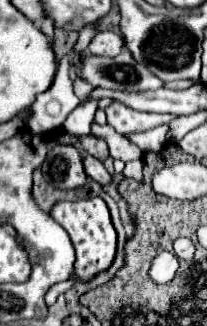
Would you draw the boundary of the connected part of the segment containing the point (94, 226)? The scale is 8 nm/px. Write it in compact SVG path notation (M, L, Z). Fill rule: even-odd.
M91 196L91 198L83 198L83 200L75 200L75 202L57 202L57 204L53 204L49 214L51 214L51 218L57 220L57 224L61 224L67 230L67 234L71 236L73 248L77 252L77 260L75 260L73 272L71 272L71 278L57 282L55 286L51 286L47 290L45 298L47 298L47 304L51 306L59 294L65 294L77 282L93 280L97 274L105 272L113 264L115 254L117 254L117 232L111 222L109 208L107 208L105 200L99 196Z

